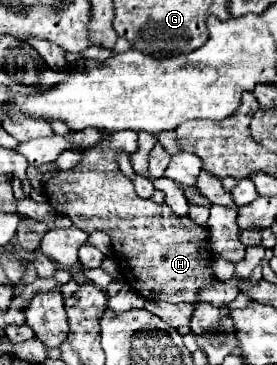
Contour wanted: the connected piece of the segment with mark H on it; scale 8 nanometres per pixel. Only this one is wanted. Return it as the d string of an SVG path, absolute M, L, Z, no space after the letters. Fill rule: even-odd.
M133 130L113 132L109 140L103 140L99 146L95 146L91 150L85 150L85 158L75 168L61 170L59 174L55 174L49 180L49 184L45 184L45 188L43 188L45 196L47 196L49 204L55 208L55 212L67 214L79 230L83 230L87 234L101 230L111 236L111 244L113 244L113 252L115 252L117 264L119 264L121 278L131 286L131 290L141 294L145 300L165 300L171 304L197 302L199 290L217 280L213 274L213 268L211 268L213 252L209 248L209 230L205 226L191 222L187 215L186 220L165 218L163 213L168 210L167 206L155 204L153 200L143 200L137 196L133 182L129 178L125 178L115 164L115 156L119 152L133 154L135 150L137 150L137 132L133 132Z

